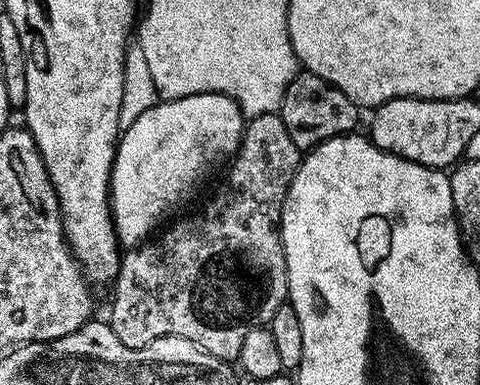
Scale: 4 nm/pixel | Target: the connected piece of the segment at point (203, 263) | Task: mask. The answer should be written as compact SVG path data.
M280 114L260 115L249 119L245 124L244 133L241 134L241 144L237 154L231 159L233 168L226 173L221 188L206 201L205 208L198 215L189 215L186 219L179 220L178 223L171 224L172 222L170 222L156 237L150 238L136 249L126 250L122 254L121 266L117 268L116 276L111 283L113 304L110 305L109 316L107 316L108 325L115 333L115 337L119 337L119 341L123 341L123 345L127 345L131 349L143 349L147 345L151 345L151 341L174 335L191 341L196 347L201 347L217 359L236 361L239 357L239 349L243 349L243 337L247 337L247 333L251 333L251 329L266 326L271 321L271 317L275 317L275 309L283 306L289 297L287 261L281 240L281 210L302 158L303 153L295 145L295 141L291 141L291 136L287 134L287 125L283 125Z

